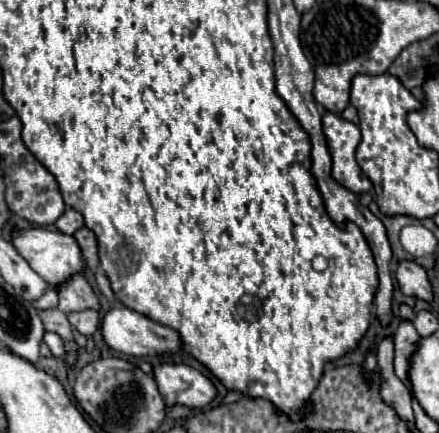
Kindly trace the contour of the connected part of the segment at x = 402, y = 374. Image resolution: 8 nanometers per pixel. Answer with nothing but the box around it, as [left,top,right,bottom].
[395,319,419,385]

